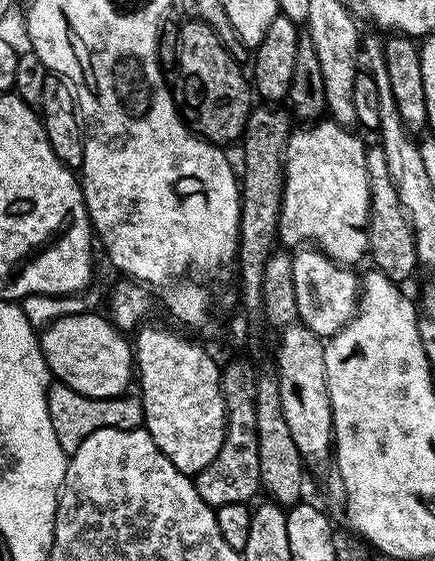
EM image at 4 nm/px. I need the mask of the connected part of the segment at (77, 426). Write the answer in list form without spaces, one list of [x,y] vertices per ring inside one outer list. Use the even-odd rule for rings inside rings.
[[[60,382],[50,383],[47,394],[47,414],[51,414],[51,427],[55,430],[55,438],[59,438],[59,446],[63,446],[66,454],[72,454],[75,450],[79,450],[83,438],[95,434],[95,430],[104,428],[131,430],[142,427],[145,423],[143,406],[136,395],[91,398],[71,390],[71,386]]]

